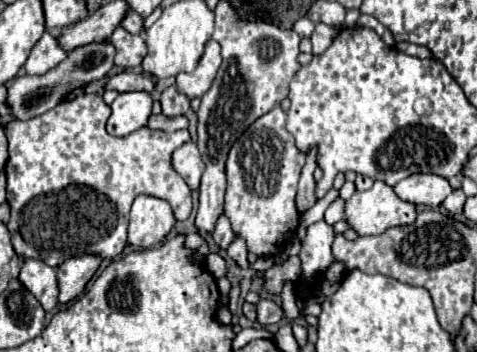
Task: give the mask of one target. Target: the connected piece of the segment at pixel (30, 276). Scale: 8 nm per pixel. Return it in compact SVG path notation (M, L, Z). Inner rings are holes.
M24 259L24 265L18 275L20 283L40 301L40 305L50 311L58 303L58 281L56 271L44 261Z

